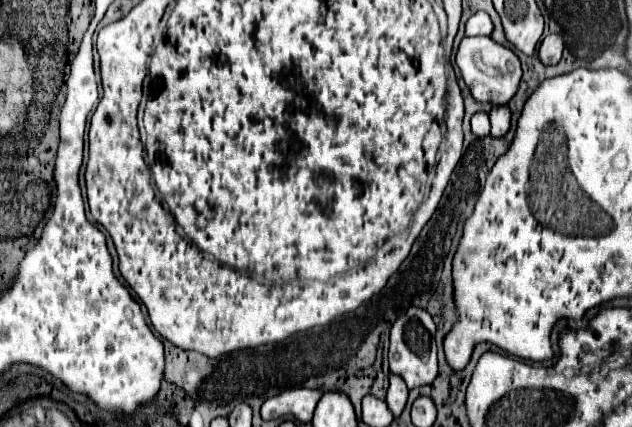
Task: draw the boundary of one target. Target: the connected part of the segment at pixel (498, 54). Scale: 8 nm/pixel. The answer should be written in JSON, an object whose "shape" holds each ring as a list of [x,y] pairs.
{"shape":[[[474,36],[474,38],[464,38],[460,42],[458,54],[456,54],[456,64],[460,68],[462,80],[472,92],[472,98],[476,102],[490,102],[492,106],[502,106],[506,104],[518,90],[520,78],[522,78],[522,68],[518,56],[494,42],[490,36]]]}

